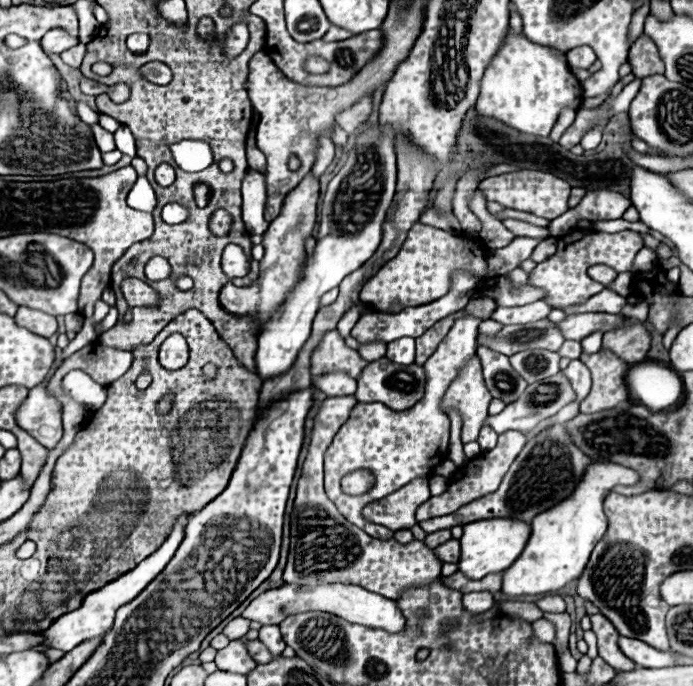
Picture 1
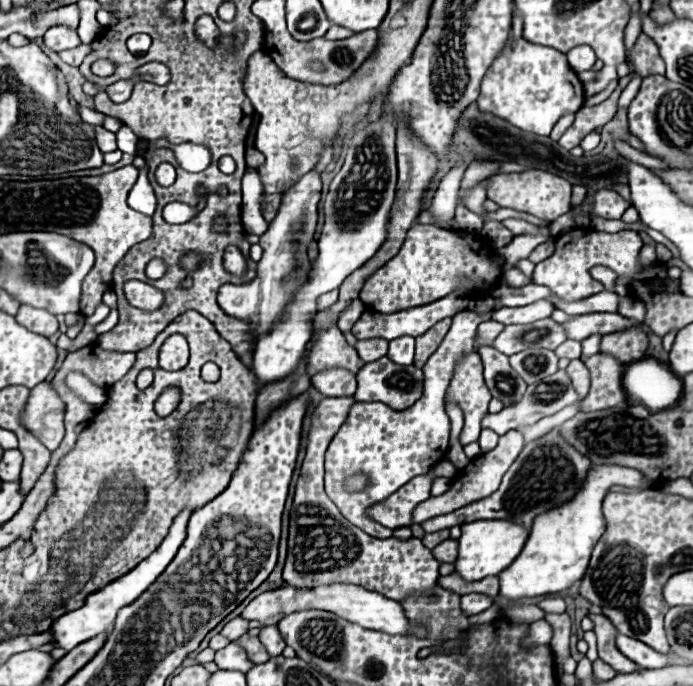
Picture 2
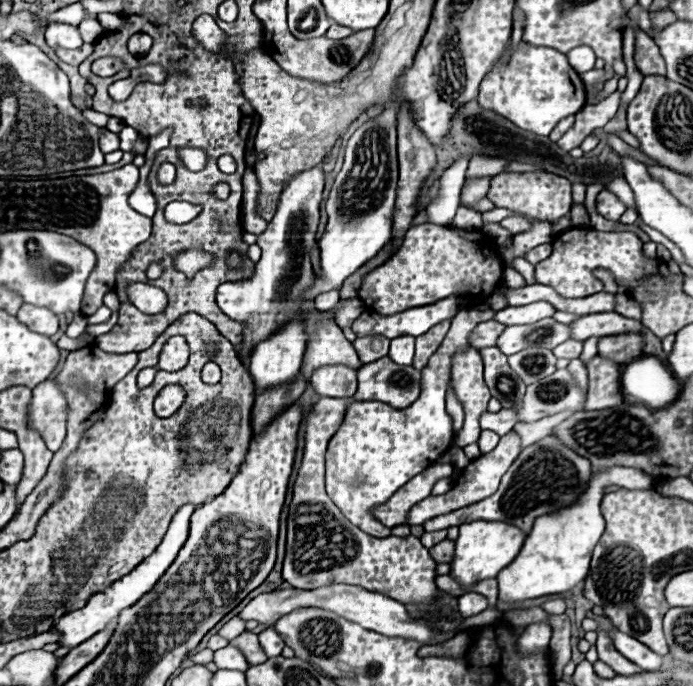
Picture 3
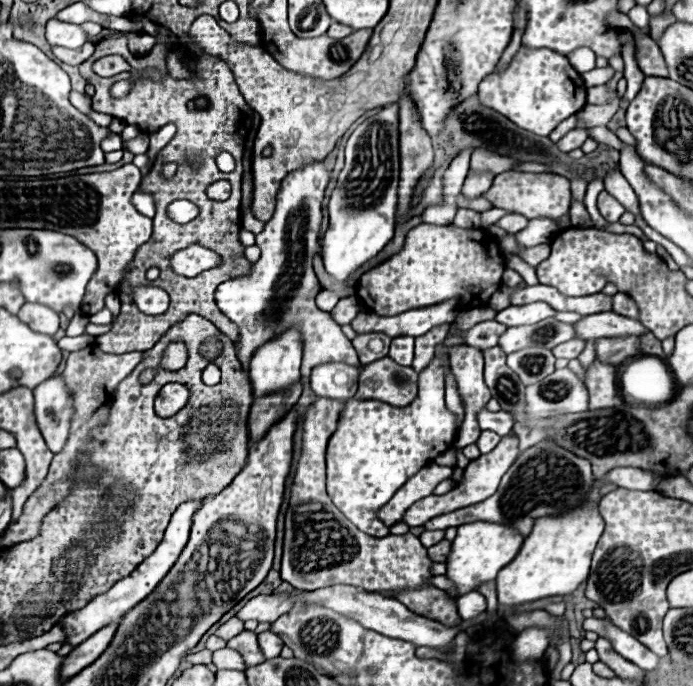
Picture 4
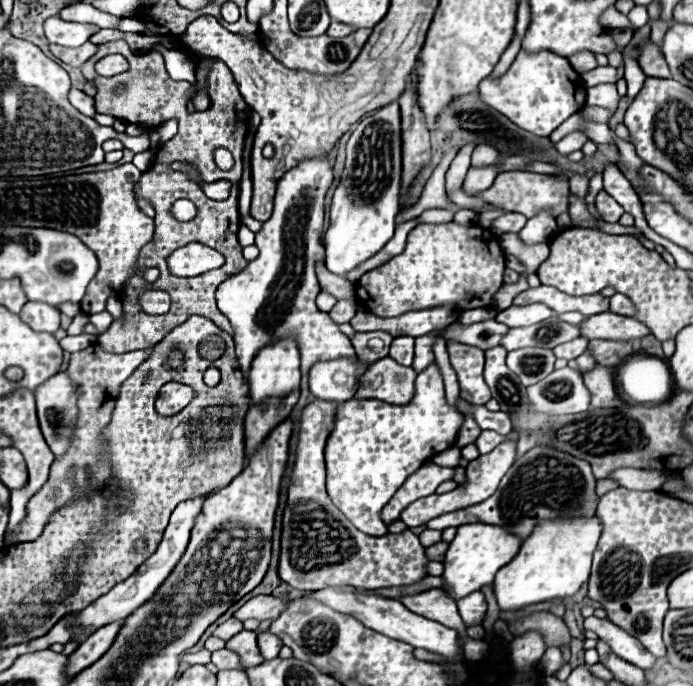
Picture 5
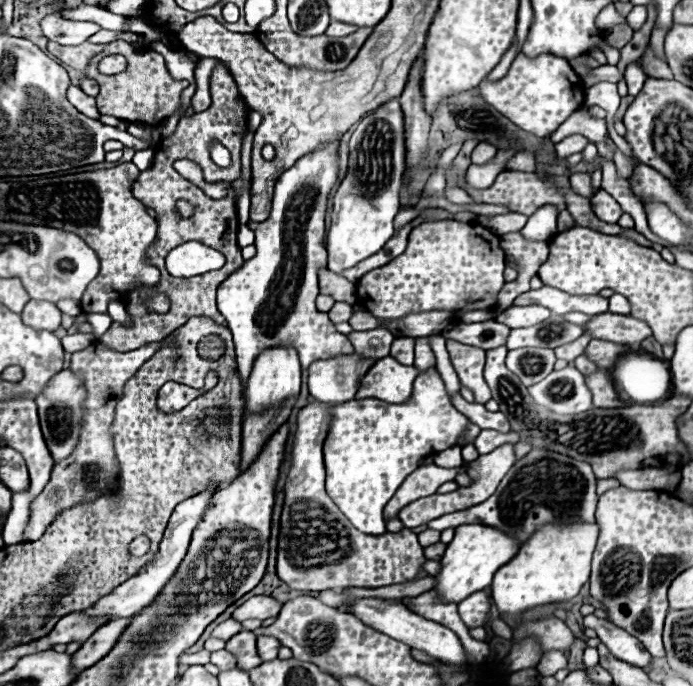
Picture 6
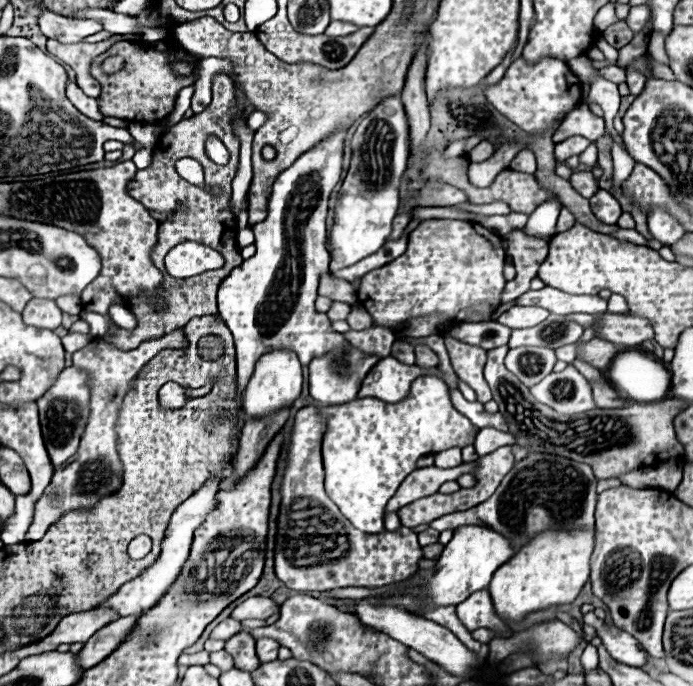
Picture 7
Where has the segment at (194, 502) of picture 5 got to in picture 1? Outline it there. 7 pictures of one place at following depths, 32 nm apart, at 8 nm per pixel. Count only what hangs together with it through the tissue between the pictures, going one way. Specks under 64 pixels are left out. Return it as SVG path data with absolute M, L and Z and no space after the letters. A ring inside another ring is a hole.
M182 514L176 524L172 526L172 532L170 536L166 538L166 542L154 552L150 554L150 558L146 558L144 562L140 562L134 570L130 570L130 574L122 574L122 578L106 584L102 590L96 590L94 594L88 594L82 602L82 606L78 610L72 610L70 614L58 618L54 622L54 626L50 626L50 630L44 630L42 636L46 636L46 646L50 648L58 648L58 650L64 650L64 652L70 652L72 648L76 648L80 642L86 642L90 638L96 638L100 634L106 634L112 624L114 624L114 616L116 616L116 610L128 602L132 602L164 568L166 564L172 560L172 556L176 554L178 546L182 544L184 540L184 528L186 528L186 522L188 522L188 514Z

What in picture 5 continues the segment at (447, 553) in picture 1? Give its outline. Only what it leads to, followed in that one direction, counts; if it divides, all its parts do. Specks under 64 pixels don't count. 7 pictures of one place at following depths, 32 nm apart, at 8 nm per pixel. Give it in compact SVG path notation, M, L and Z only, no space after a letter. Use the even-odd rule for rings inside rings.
M438 542L438 544L434 544L434 546L428 546L428 548L426 548L426 556L428 556L428 560L442 562L442 558L444 558L446 550L448 550L448 542Z

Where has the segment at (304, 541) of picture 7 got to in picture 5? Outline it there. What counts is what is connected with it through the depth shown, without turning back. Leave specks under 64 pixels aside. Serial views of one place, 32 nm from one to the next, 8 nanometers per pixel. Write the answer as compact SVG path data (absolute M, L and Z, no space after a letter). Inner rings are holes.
M316 400L308 404L300 414L296 460L290 472L288 500L282 516L280 538L280 578L296 590L322 590L330 586L354 586L354 588L388 588L414 584L422 580L428 558L418 536L410 530L400 534L368 536L352 526L340 510L334 508L324 488L324 444L330 428L334 428L334 410L338 404Z

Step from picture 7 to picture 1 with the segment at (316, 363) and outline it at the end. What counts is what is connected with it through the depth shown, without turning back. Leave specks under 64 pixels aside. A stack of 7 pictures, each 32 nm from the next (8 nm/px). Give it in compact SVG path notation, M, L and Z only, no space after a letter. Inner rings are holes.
M328 372L314 378L314 386L326 396L352 396L356 392L356 380L344 372Z

